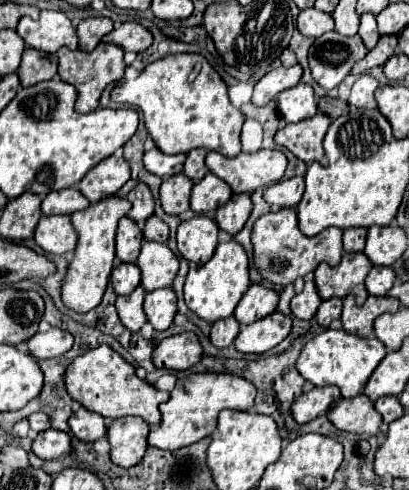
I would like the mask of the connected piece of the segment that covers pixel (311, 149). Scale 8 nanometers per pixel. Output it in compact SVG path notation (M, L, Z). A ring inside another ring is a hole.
M317 113L315 117L303 119L299 123L289 123L275 135L275 143L287 147L297 159L311 163L319 161L321 165L327 165L325 151L321 147L323 137L331 125L331 119L323 113Z

